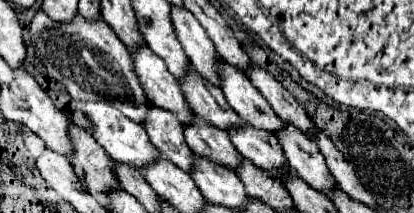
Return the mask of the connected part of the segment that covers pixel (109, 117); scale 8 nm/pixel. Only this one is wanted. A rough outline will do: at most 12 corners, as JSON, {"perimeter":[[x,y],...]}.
{"perimeter":[[86,104],[94,140],[142,168],[160,156],[144,128],[110,104]]}

